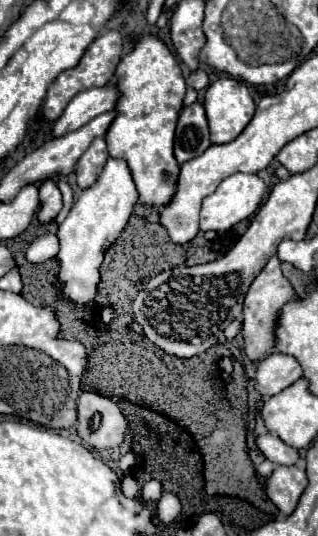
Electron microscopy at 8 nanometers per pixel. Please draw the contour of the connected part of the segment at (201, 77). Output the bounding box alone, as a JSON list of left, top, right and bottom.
[187,70,209,90]

